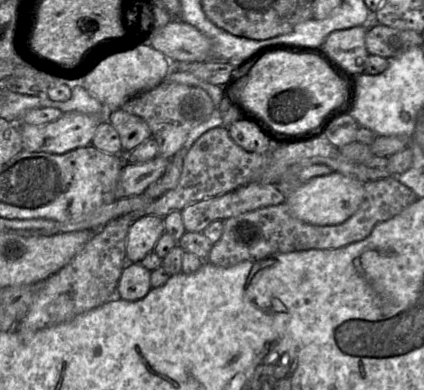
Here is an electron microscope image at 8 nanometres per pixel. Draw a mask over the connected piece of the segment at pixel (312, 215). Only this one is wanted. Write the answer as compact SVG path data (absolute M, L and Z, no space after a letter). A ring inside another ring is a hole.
M338 172L317 176L289 194L285 203L299 220L312 225L338 225L349 219L359 209L364 199L364 184Z

